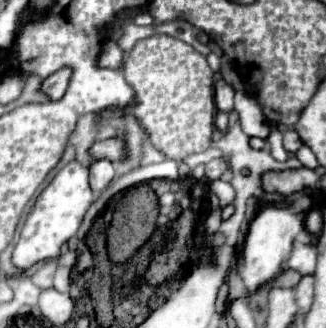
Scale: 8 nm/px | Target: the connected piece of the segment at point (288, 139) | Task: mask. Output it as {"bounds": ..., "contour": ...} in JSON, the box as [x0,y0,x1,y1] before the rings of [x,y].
{"bounds":[283,130,303,154],"contour":[[[287,130],[287,132],[283,134],[283,146],[285,146],[285,150],[287,150],[287,152],[295,154],[295,152],[303,146],[303,142],[301,142],[301,138],[297,136],[297,132],[295,132],[295,130]]]}

